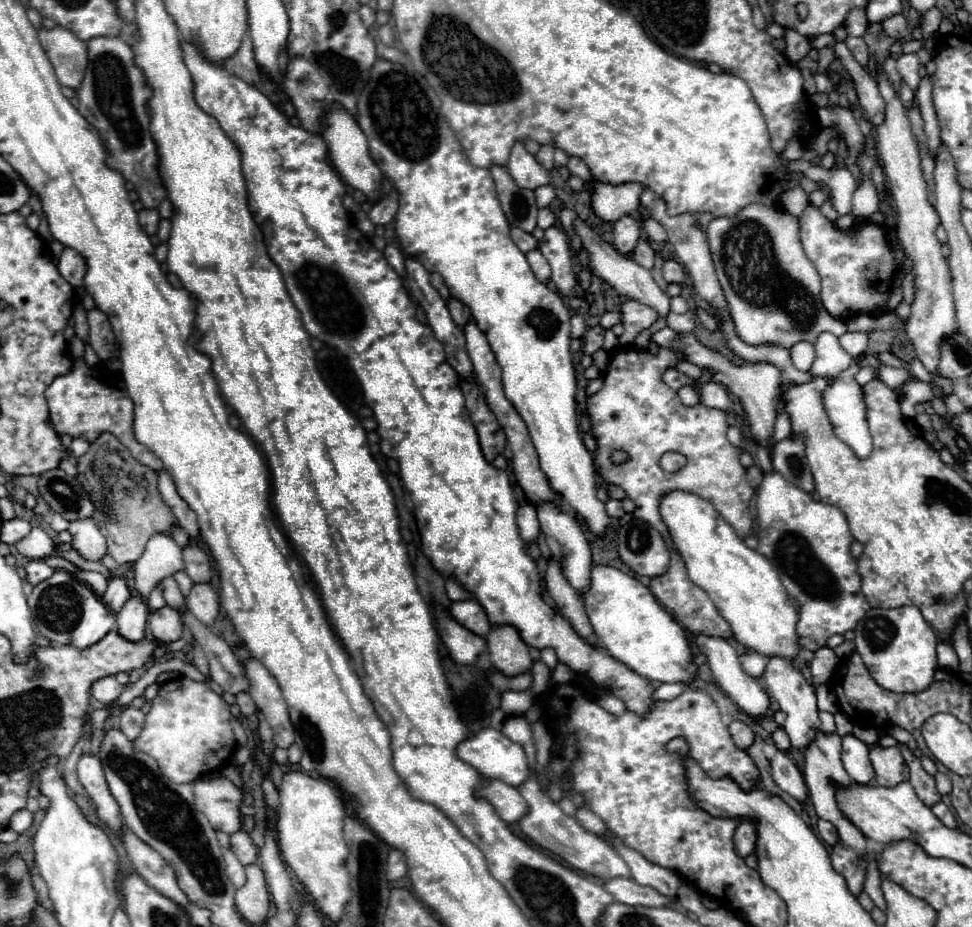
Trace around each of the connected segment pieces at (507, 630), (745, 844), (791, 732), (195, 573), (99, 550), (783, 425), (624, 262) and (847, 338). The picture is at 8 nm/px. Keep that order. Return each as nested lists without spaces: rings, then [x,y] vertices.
[[[511,625],[492,627],[486,636],[488,658],[496,670],[506,676],[516,676],[532,670],[532,658],[526,642],[520,638],[520,632]]]
[[[746,818],[742,820],[742,824],[736,828],[736,836],[734,836],[734,842],[736,842],[736,852],[740,856],[748,856],[754,852],[756,848],[756,840],[758,840],[758,830],[756,830],[756,820],[752,818]]]
[[[770,658],[766,672],[764,672],[764,680],[766,686],[770,690],[770,696],[778,700],[782,712],[786,714],[786,722],[784,722],[784,730],[790,738],[792,748],[804,750],[810,746],[810,742],[816,740],[818,728],[820,728],[820,718],[818,718],[818,708],[816,708],[816,692],[814,688],[804,680],[804,676],[792,666],[792,662],[784,660],[784,658]]]
[[[190,540],[190,546],[182,550],[182,554],[184,554],[184,564],[186,564],[186,574],[194,580],[194,584],[212,580],[210,558],[206,556],[204,550],[200,550],[200,546],[194,540]]]
[[[94,520],[70,522],[68,530],[72,534],[72,548],[78,550],[84,560],[102,562],[106,556],[106,538],[100,534]]]
[[[780,412],[778,414],[778,418],[776,418],[776,430],[774,430],[774,442],[778,442],[778,440],[784,440],[784,438],[788,438],[792,434],[792,426],[790,426],[790,416],[788,416],[788,412]]]
[[[576,218],[574,230],[576,230],[576,234],[580,236],[582,246],[584,246],[586,252],[588,252],[588,256],[590,256],[590,268],[592,268],[592,272],[594,272],[598,278],[606,280],[618,294],[622,294],[622,296],[626,296],[626,298],[630,298],[630,300],[638,300],[638,302],[642,302],[642,304],[646,304],[646,306],[652,306],[660,316],[666,316],[666,314],[670,312],[670,298],[656,286],[656,282],[652,280],[650,270],[642,268],[642,266],[636,264],[632,258],[620,254],[612,244],[604,242],[584,220]]]
[[[846,332],[842,338],[842,348],[850,354],[850,356],[864,356],[866,348],[868,348],[868,332]]]

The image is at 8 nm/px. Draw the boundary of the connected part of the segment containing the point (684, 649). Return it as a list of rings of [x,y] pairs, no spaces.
[[[594,566],[592,588],[584,596],[584,606],[600,646],[636,674],[656,682],[682,684],[690,684],[696,678],[688,634],[640,580],[612,566]]]

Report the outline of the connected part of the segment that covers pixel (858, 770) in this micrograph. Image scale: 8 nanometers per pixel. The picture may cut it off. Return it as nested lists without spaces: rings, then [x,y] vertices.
[[[856,736],[842,738],[842,762],[846,772],[856,784],[870,784],[874,780],[874,768],[868,756],[868,746]]]

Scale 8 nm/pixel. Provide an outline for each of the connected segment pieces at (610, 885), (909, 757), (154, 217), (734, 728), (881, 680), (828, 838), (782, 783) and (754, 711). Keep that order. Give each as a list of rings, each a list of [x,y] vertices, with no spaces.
[[[612,878],[604,882],[604,888],[614,896],[616,902],[630,906],[666,906],[672,900],[654,892],[654,888],[640,886],[630,878]]]
[[[900,746],[900,752],[902,752],[902,756],[904,756],[904,760],[906,760],[908,768],[910,768],[910,784],[914,786],[918,798],[920,798],[926,806],[938,804],[938,802],[940,802],[940,792],[936,790],[934,776],[930,776],[930,774],[922,768],[920,760],[918,760],[906,746]]]
[[[142,210],[142,212],[138,214],[138,218],[140,218],[142,230],[144,230],[148,236],[156,234],[156,228],[158,228],[158,222],[160,222],[160,216],[158,216],[156,210]]]
[[[734,720],[734,722],[732,722],[728,728],[730,728],[732,740],[736,742],[736,746],[738,746],[738,748],[746,750],[746,748],[748,748],[748,746],[754,742],[754,732],[752,732],[752,728],[750,728],[748,724]]]
[[[902,606],[892,610],[872,608],[858,622],[854,630],[856,652],[862,656],[872,678],[890,692],[922,692],[930,688],[934,672],[938,668],[936,644],[938,636],[930,624],[926,624],[922,612],[914,606]]]
[[[818,822],[818,834],[826,844],[836,844],[838,836],[836,836],[836,828],[830,822]]]
[[[776,750],[774,758],[770,760],[770,766],[774,766],[774,772],[772,772],[774,782],[784,792],[788,792],[796,800],[804,802],[806,800],[806,794],[808,794],[808,788],[806,788],[804,776],[800,774],[798,766],[790,760],[790,756],[786,752],[782,752],[782,750]]]
[[[696,636],[696,638],[694,638],[694,644],[700,648],[702,654],[706,654],[708,664],[710,664],[710,668],[712,668],[712,674],[714,674],[718,686],[730,696],[730,700],[732,700],[742,712],[746,712],[748,716],[756,716],[756,718],[760,718],[760,716],[764,716],[764,714],[768,712],[768,708],[770,708],[770,698],[768,698],[768,694],[762,690],[762,686],[758,684],[756,678],[746,676],[746,672],[742,672],[742,666],[740,666],[740,662],[738,662],[738,654],[736,654],[736,650],[734,650],[726,640],[722,640],[722,638],[712,638],[712,636]]]

